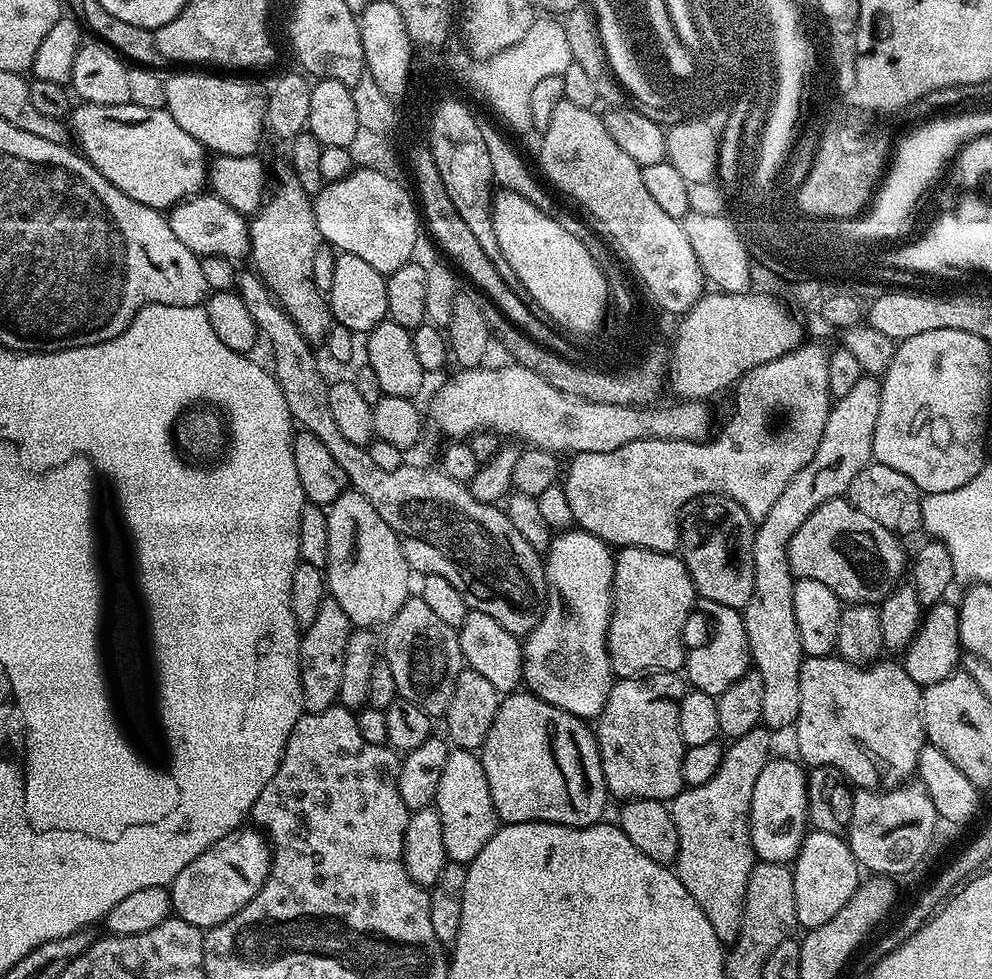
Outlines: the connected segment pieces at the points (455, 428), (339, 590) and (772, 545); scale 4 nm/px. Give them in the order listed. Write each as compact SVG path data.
M508 362L505 368L488 368L489 366L481 366L477 368L466 368L457 371L457 376L452 376L436 393L432 396L432 405L426 408L426 416L429 421L430 419L436 423L436 428L440 432L445 432L448 438L467 438L472 435L473 432L495 432L497 436L501 438L507 438L507 436L513 436L513 441L519 442L518 440L524 439L525 445L541 448L547 452L554 452L557 454L575 454L578 452L609 452L610 450L618 450L622 446L626 446L630 442L635 440L694 440L697 442L704 442L709 439L710 431L708 427L712 424L712 416L708 413L708 404L699 400L689 400L687 402L676 402L680 404L674 404L670 408L657 407L653 410L648 406L641 406L639 408L627 408L626 406L606 406L605 404L599 404L598 402L586 402L585 400L574 400L571 396L568 396L562 390L554 390L554 386L550 386L550 382L544 381L542 378L538 378L538 374L534 374L534 370L526 370L520 364L515 362Z
M345 490L333 504L327 505L326 511L330 530L330 546L326 565L327 591L331 599L336 600L338 606L342 606L342 610L346 610L346 618L350 618L350 622L357 629L379 629L387 625L388 621L394 618L394 614L398 614L398 610L402 610L402 606L410 599L410 591L408 592L410 569L402 554L402 546L394 530L390 530L386 522L382 522L378 510L374 510L374 506L370 506L370 502L366 502L362 494Z
M875 376L858 378L850 394L839 397L828 415L826 430L814 458L790 478L790 486L782 490L778 502L770 506L770 514L756 524L754 538L754 594L742 609L748 655L755 671L762 674L762 724L769 730L791 729L798 718L798 678L805 655L802 638L798 638L798 622L794 622L794 586L796 580L788 565L790 538L828 500L847 493L851 480L873 459L874 426L878 426L878 410L882 410L881 381Z

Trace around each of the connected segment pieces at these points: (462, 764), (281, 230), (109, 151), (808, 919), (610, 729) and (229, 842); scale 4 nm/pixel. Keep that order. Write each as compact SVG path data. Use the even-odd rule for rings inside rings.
M453 747L446 758L446 764L442 767L442 774L438 780L434 807L440 815L442 822L442 843L445 846L445 854L449 861L468 865L490 842L490 838L495 834L498 827L494 802L490 798L490 786L486 786L486 770L482 770L482 762L475 751L467 748Z
M287 163L276 168L276 185L267 189L259 208L248 225L251 267L264 279L264 284L276 295L276 301L290 314L305 338L323 341L334 327L332 310L325 293L314 284L314 256L322 246L316 225L313 197L302 190L298 178Z
M77 103L70 113L70 132L74 137L75 147L84 159L89 160L97 170L122 194L134 198L134 202L142 202L157 210L173 208L181 204L189 196L195 196L205 187L210 167L209 153L198 142L198 138L190 138L168 109L147 108L134 103L118 106L102 106L101 104Z
M815 830L809 831L791 869L794 878L796 923L804 930L830 922L838 910L846 906L850 896L862 883L862 869L857 864L847 839L843 835L835 836Z
M653 670L647 674L641 674L631 678L620 678L613 683L610 694L606 698L606 706L600 711L599 717L594 724L596 745L600 748L600 761L602 762L602 770L604 771L604 781L606 782L609 793L613 797L621 796L621 801L624 802L630 800L663 800L670 802L685 787L684 779L682 778L682 758L684 757L686 746L682 742L682 734L680 733L680 699L684 697L685 691L686 680L680 672Z
M239 828L228 833L214 847L208 848L172 880L168 891L177 919L207 930L228 921L248 905L264 885L271 864L271 847L257 829Z

